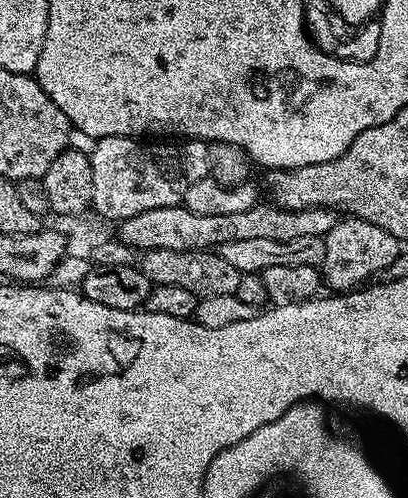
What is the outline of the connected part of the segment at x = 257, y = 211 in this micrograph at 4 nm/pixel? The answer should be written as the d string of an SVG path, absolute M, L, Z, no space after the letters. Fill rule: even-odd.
M263 201L256 206L245 209L245 213L221 213L221 217L216 217L193 213L188 207L180 205L178 207L166 207L165 209L149 209L149 213L137 213L137 217L122 220L118 224L117 238L126 247L133 247L139 253L153 249L205 251L217 249L221 245L229 245L229 241L246 241L246 239L260 239L260 237L266 237L269 241L294 241L296 237L323 237L329 233L329 229L333 229L336 221L336 212L331 211L328 207L290 211Z

